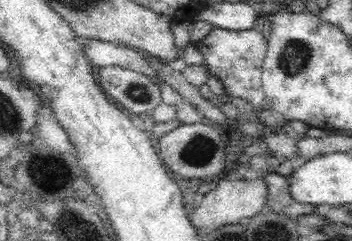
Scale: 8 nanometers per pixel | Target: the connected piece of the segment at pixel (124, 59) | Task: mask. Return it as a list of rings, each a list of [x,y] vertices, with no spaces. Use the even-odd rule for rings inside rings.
[[[87,39],[87,41],[89,43],[82,45],[81,49],[85,51],[88,67],[92,67],[92,70],[112,66],[128,68],[143,73],[156,84],[158,83],[159,77],[156,75],[156,71],[135,49],[101,39]]]

